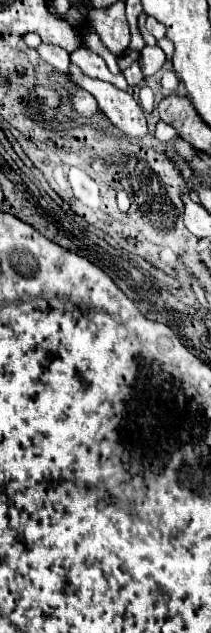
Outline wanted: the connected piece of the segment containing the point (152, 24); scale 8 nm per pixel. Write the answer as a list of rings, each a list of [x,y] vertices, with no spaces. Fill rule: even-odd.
[[[147,17],[145,29],[147,29],[155,39],[163,39],[163,37],[165,37],[165,27],[163,27],[157,19],[153,19],[153,17]]]

